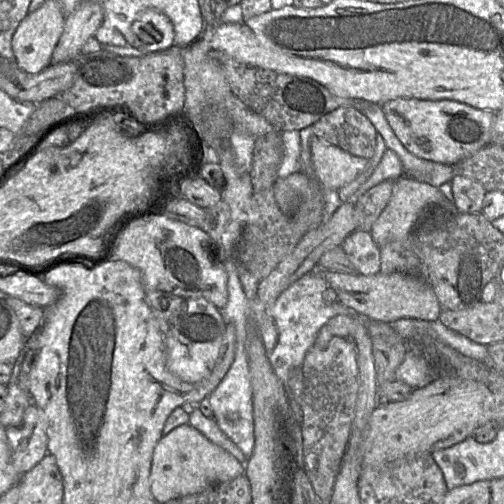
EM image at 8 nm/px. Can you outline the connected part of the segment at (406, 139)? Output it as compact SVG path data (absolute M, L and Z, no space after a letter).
M397 98L380 105L405 148L419 158L454 165L490 142L494 113L454 100Z

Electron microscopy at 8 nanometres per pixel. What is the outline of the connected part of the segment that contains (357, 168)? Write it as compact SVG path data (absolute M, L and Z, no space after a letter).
M316 136L311 142L310 151L312 172L323 188L340 189L363 172L369 161Z

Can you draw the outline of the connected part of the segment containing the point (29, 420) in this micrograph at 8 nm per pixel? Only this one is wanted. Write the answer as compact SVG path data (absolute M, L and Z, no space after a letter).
M35 404L27 408L20 426L6 427L6 435L11 461L20 478L49 453L47 419Z

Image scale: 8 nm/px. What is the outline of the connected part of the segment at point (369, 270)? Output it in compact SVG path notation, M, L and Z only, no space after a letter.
M356 228L345 237L341 248L359 273L372 275L380 272L380 247L369 232Z

